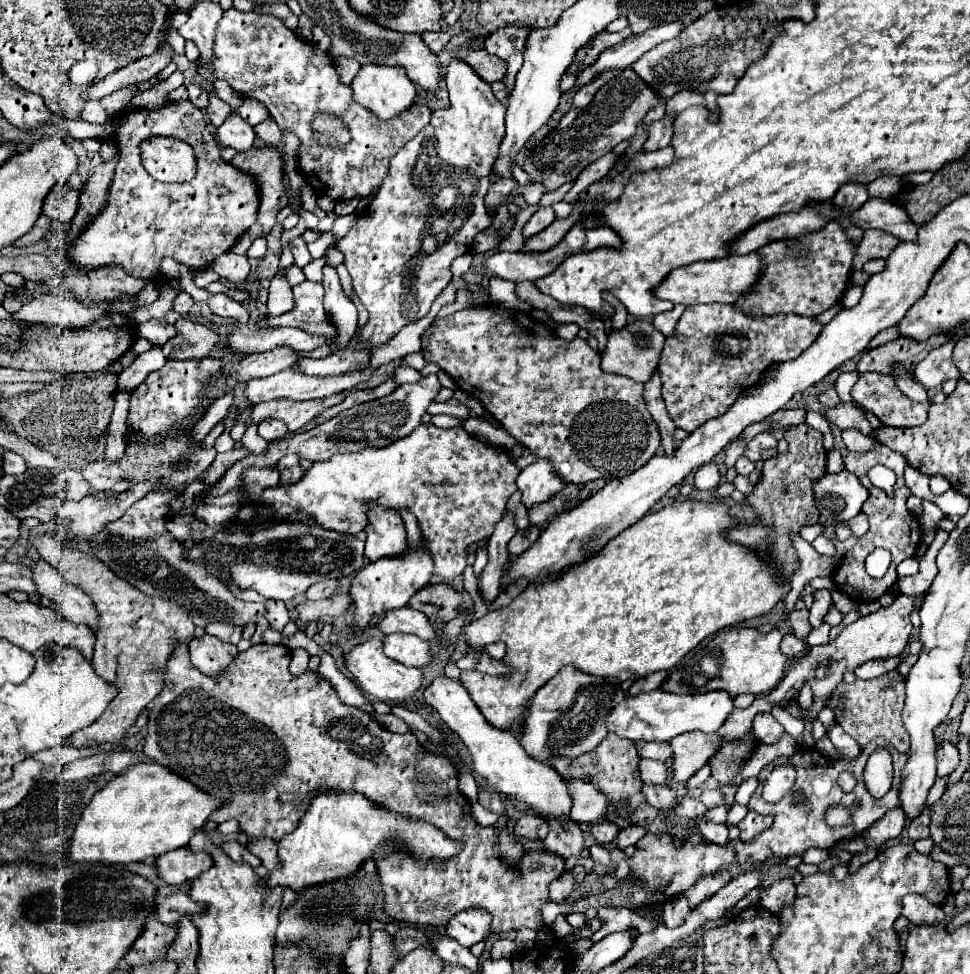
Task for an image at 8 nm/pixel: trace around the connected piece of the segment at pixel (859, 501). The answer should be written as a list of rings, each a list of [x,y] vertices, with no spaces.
[[[849,471],[837,475],[827,473],[815,483],[815,505],[821,515],[833,521],[849,521],[859,515],[867,495],[867,489]]]

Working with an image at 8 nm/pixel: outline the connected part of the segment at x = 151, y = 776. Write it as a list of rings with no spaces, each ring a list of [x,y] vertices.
[[[137,763],[127,773],[111,779],[87,803],[69,841],[69,861],[133,863],[159,857],[185,847],[195,829],[205,825],[213,809],[217,809],[217,801],[193,789],[189,781],[173,777],[169,769],[161,769],[157,763]]]

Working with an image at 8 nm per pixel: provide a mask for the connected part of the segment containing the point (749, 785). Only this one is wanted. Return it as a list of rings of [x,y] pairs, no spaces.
[[[751,777],[751,779],[743,781],[743,783],[737,787],[737,793],[735,793],[735,803],[747,805],[747,803],[749,803],[749,799],[751,799],[751,795],[755,793],[757,785],[759,785],[759,779],[755,779],[755,777]]]

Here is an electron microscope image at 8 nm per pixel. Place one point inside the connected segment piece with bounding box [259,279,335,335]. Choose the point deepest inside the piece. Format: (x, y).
(308, 313)

